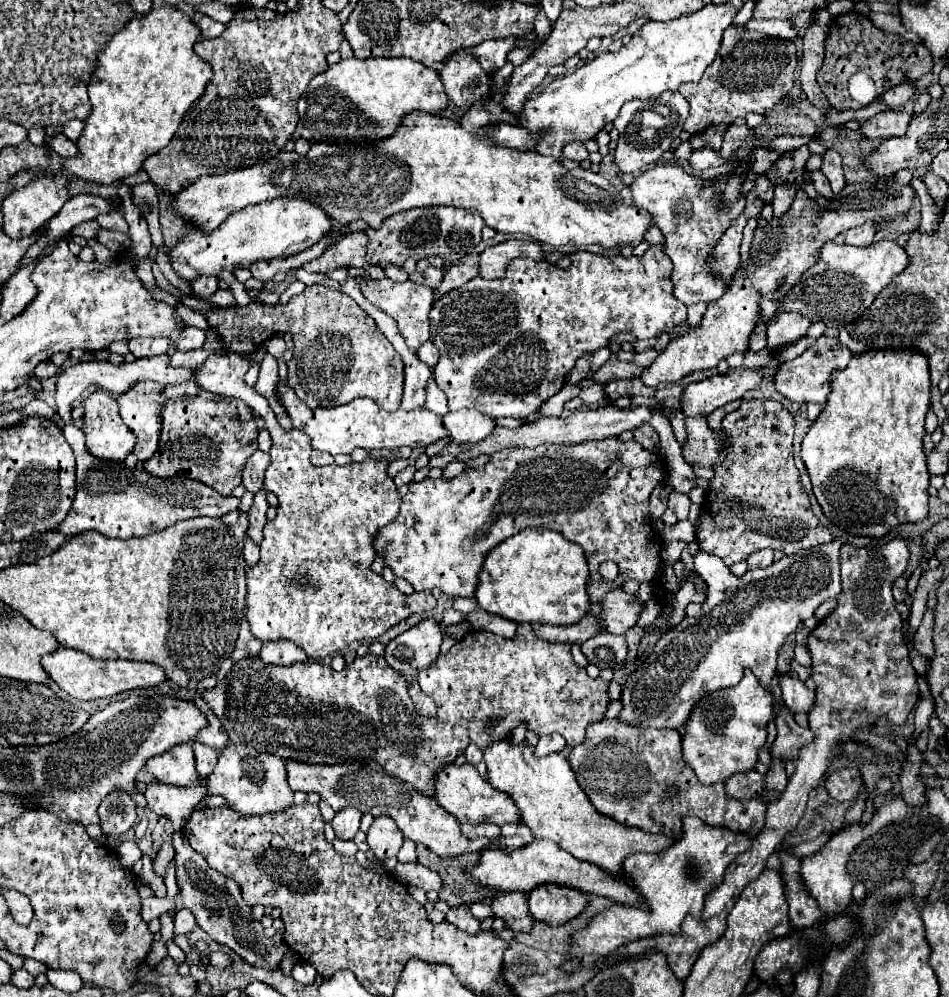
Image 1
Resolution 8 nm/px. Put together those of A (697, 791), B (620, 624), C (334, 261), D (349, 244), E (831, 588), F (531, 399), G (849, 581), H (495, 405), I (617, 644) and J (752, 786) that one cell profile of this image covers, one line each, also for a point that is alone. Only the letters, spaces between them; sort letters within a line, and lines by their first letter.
A
B
C D
E
F H
G
I
J

